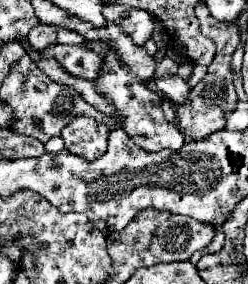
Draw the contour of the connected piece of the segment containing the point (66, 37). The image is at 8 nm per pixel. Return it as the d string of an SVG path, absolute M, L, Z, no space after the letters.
M51 26L51 28L55 28L55 32L57 32L57 42L59 42L59 44L73 44L73 40L85 40L81 34L77 34L77 32L73 32L73 30L57 28L57 26Z

